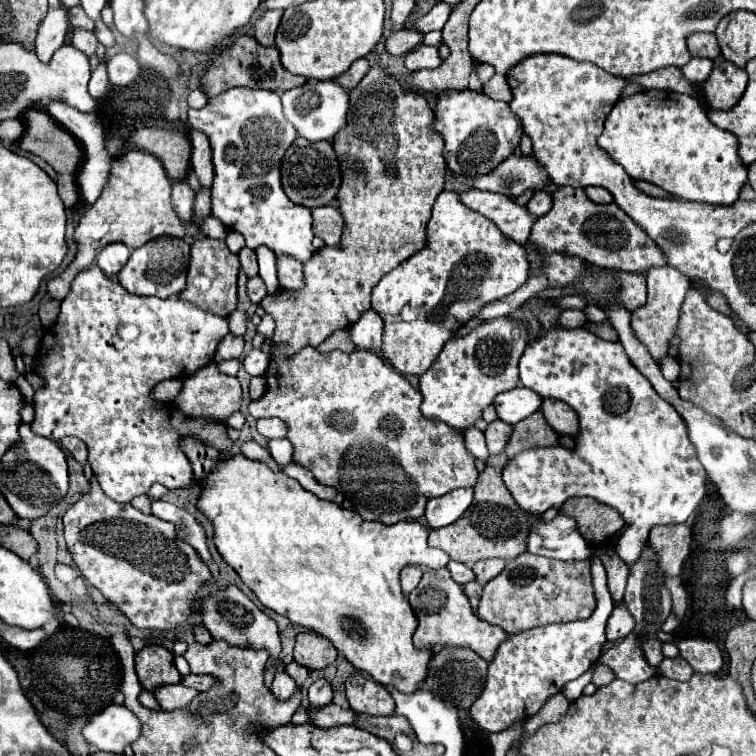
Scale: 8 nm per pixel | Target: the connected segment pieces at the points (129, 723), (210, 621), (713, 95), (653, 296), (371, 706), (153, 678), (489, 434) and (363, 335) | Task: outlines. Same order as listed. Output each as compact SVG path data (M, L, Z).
M109 704L87 722L83 736L97 750L121 754L125 746L133 744L141 736L141 722L129 708Z
M229 586L221 590L215 596L203 598L199 604L199 610L203 612L203 624L211 632L215 640L225 640L237 648L263 648L269 652L271 660L277 660L281 654L281 642L277 624L269 620L237 586Z
M723 60L713 68L709 78L705 80L703 94L711 108L729 110L739 102L739 98L745 92L745 86L747 86L745 68L739 68Z
M673 266L651 268L645 278L647 278L647 302L645 302L645 306L631 312L631 328L633 328L633 334L637 336L637 340L649 348L649 354L659 364L661 358L665 358L669 352L671 338L677 334L681 306L683 306L683 300L691 286L689 286L689 278Z
M353 674L345 682L347 700L353 712L369 714L369 716L391 716L393 714L393 698L391 694L371 678L361 674Z
M147 646L135 656L137 676L147 692L157 690L157 686L181 682L181 674L173 664L173 654L163 646Z
M495 420L493 424L489 424L487 430L485 430L489 454L499 454L505 448L505 444L509 442L511 432L513 432L511 426L505 424L505 422L501 422L501 420Z
M367 310L359 318L359 322L351 326L351 342L355 342L357 348L379 352L381 336L383 336L383 320L373 310Z

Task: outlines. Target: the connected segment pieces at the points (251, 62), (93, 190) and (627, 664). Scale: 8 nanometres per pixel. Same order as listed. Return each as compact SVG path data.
M241 34L233 40L229 48L215 54L207 66L207 72L201 74L201 90L207 98L213 98L229 88L245 86L245 88L265 88L265 90L291 90L295 86L305 84L305 76L295 76L287 72L279 62L279 50L275 46L261 46L253 36Z
M53 102L47 112L51 114L53 120L57 120L61 126L65 126L75 138L77 142L81 144L83 148L83 160L79 164L79 170L77 170L77 186L81 188L81 196L85 198L85 202L93 204L99 198L101 190L107 186L109 182L109 174L111 174L111 162L113 158L109 156L107 148L105 148L105 132L103 132L103 126L97 118L97 114L85 114L85 112L79 112L71 106L65 106L63 102Z
M629 634L611 650L603 652L601 658L597 660L599 664L609 666L615 672L616 678L625 680L629 684L643 682L656 674L656 669L649 666L642 650L637 648L637 642L633 638L635 636Z

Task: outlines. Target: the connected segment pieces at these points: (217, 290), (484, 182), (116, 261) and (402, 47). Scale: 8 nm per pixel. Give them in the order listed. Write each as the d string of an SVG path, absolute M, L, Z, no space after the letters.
M197 238L191 246L191 262L187 272L187 288L179 294L181 298L195 302L201 310L229 316L237 304L237 272L239 272L239 258L231 254L223 240L213 238Z
M509 156L505 162L501 162L491 174L479 176L473 180L473 188L499 192L511 198L517 198L527 188L543 190L547 186L547 174L543 166L531 156Z
M115 242L113 246L105 246L105 250L101 250L101 254L97 256L97 264L107 276L115 276L125 266L129 256L131 250L127 246L121 246L121 242Z
M397 30L385 42L387 52L393 56L405 56L407 52L415 50L421 44L423 44L423 34L419 30Z

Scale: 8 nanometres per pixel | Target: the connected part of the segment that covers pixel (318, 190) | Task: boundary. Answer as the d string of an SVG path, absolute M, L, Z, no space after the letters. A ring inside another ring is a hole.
M297 138L287 154L283 156L281 162L281 182L285 194L301 206L307 208L317 208L317 206L327 206L335 200L337 188L341 184L341 174L339 174L339 164L337 156L333 152L331 142L307 142L305 138Z

